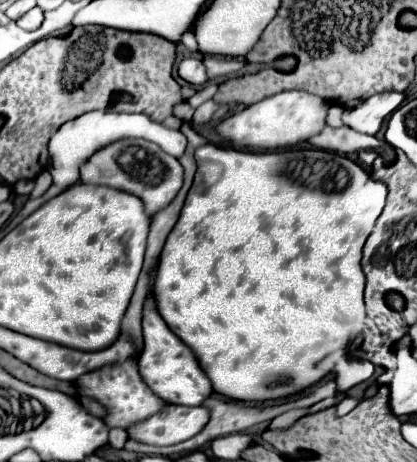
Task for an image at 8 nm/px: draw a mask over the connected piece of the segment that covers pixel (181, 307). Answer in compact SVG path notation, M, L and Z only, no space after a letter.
M213 144L199 146L195 150L197 162L219 162L223 166L221 178L213 186L203 186L203 190L191 188L181 210L181 218L167 236L167 242L161 252L159 272L155 280L155 300L159 314L167 326L189 346L199 358L201 368L213 382L215 392L235 398L235 400L265 400L265 396L289 396L309 388L319 382L329 370L317 370L315 366L331 352L345 348L365 326L365 306L363 306L363 288L365 276L361 270L361 248L367 236L373 230L375 220L385 208L387 202L387 184L373 180L359 164L353 160L327 152L327 150L301 150L291 148L283 152L239 152L233 148L217 148Z

